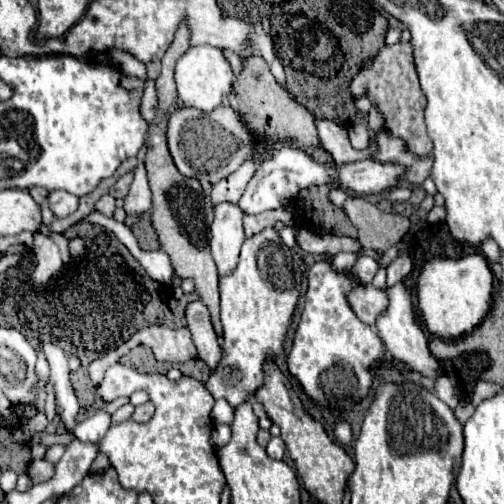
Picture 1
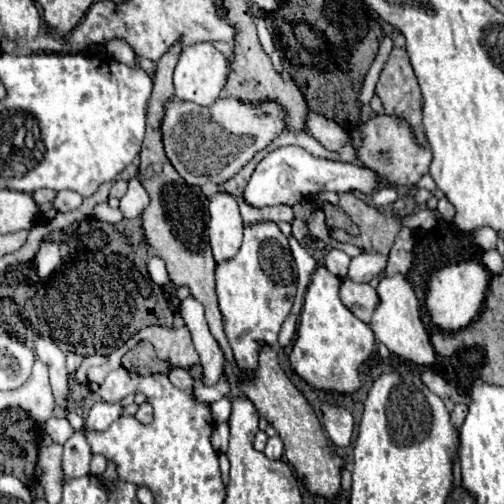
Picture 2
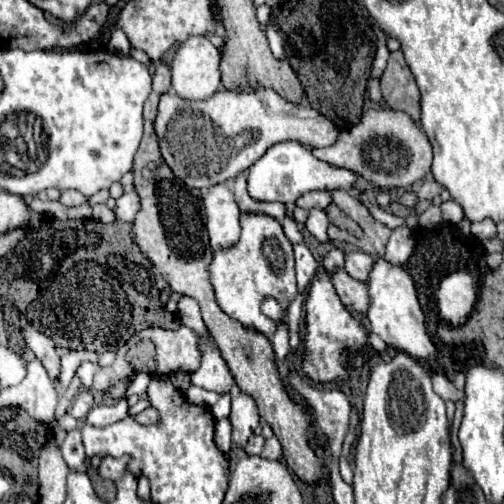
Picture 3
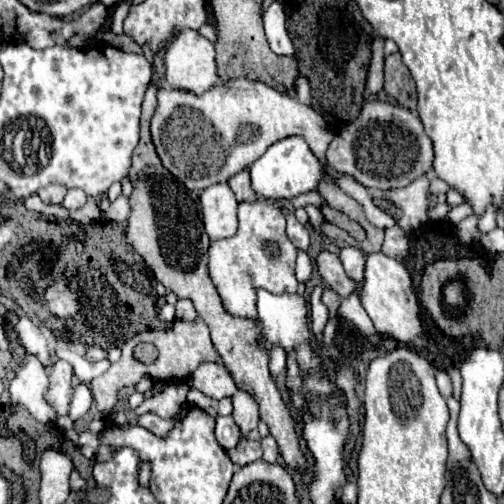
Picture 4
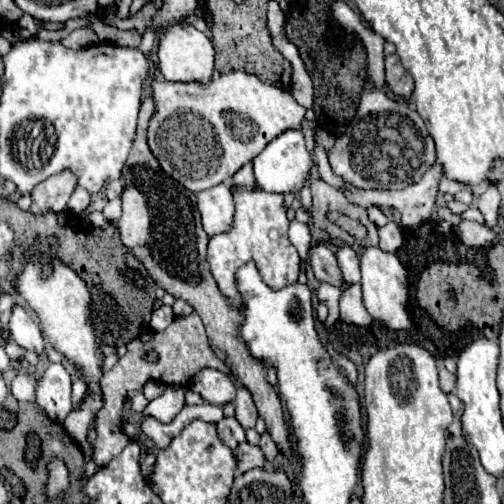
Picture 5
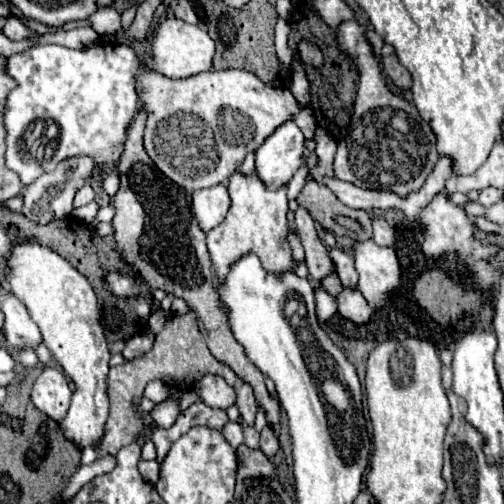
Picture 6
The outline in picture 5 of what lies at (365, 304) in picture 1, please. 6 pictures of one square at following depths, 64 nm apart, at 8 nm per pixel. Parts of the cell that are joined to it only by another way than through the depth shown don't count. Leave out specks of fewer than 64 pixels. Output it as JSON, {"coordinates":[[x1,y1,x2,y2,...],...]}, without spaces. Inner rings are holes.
{"coordinates":[[324,244,310,246,308,262,310,262,310,268,312,268,316,280,334,284,334,286,338,286,338,288,348,288,348,286,342,282,342,274,340,274,340,268,338,268,338,264,336,264,334,252,332,252,330,248,326,248]]}

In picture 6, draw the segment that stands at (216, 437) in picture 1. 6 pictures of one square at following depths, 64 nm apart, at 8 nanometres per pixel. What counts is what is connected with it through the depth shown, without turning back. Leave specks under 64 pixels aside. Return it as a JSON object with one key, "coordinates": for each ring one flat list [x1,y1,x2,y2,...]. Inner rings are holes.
{"coordinates":[[228,422,226,426,224,426,224,438,234,446,234,448,238,448,242,442,244,442,244,436,242,436,242,426,240,424,236,424,236,422]]}

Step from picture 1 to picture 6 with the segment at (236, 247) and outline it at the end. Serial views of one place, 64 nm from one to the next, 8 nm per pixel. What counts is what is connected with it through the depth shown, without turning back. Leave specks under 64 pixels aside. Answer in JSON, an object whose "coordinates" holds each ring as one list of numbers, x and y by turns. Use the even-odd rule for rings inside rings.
{"coordinates":[[224,184,208,186,192,194,192,212,198,220,198,226,204,232,218,226,228,214,228,208,230,208,230,196]]}

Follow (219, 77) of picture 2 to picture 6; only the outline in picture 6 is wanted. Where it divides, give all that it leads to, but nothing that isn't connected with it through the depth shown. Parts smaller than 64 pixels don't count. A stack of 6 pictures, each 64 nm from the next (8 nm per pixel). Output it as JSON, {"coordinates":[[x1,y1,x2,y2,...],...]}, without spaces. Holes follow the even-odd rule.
{"coordinates":[[166,16,160,20,160,26,154,32,152,40,152,66,168,78,188,78,212,68,214,40,208,36,206,28,186,24,176,16]]}

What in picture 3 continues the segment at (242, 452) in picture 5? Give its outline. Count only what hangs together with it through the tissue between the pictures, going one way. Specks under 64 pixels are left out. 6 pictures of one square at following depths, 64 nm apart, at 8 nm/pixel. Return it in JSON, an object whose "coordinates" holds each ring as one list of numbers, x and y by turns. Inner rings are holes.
{"coordinates":[[252,436,252,438,248,440,248,444,244,446,244,452,246,452,248,456,258,456,258,454,262,452,262,448,264,448,264,438,262,438,262,436]]}

